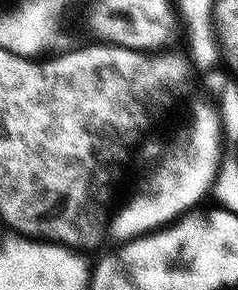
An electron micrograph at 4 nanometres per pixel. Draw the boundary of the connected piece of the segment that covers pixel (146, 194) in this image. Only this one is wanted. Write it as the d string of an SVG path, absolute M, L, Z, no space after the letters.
M196 104L192 108L192 121L188 124L188 133L184 140L180 140L160 160L160 165L148 176L148 181L125 202L115 209L110 220L110 236L116 242L127 242L138 236L147 236L148 233L157 231L174 220L179 220L186 212L191 212L201 203L203 196L207 197L212 190L212 183L218 174L220 153L222 151L222 125L219 111L208 104Z

